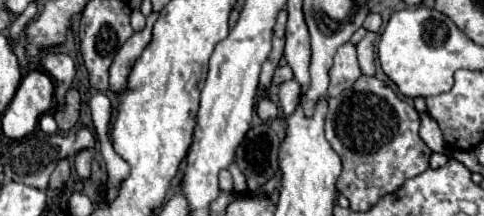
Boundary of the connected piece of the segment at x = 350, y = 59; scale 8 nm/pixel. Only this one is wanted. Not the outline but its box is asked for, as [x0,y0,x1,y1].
[329,43,361,97]

